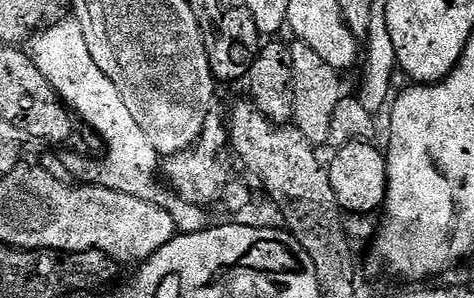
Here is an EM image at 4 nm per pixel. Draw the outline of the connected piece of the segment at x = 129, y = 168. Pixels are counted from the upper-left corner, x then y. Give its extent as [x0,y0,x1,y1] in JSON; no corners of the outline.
[29,22,209,233]

